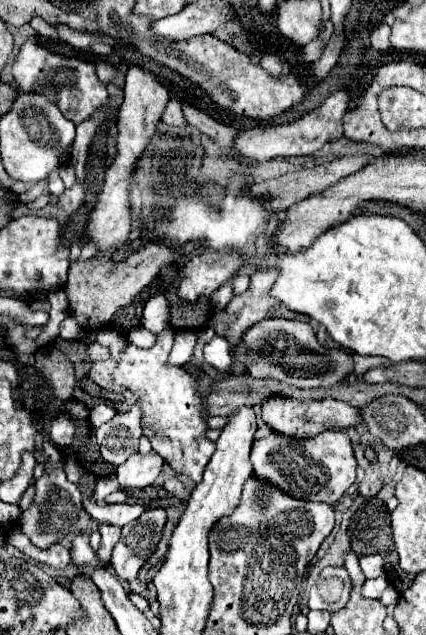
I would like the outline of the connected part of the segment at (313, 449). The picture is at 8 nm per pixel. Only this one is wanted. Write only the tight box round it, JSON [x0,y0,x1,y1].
[251,430,357,504]

